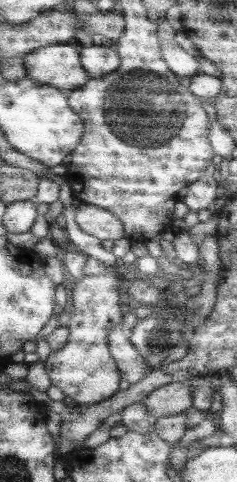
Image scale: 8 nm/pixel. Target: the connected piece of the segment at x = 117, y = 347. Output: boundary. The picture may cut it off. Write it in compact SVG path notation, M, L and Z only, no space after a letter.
M121 324L115 325L109 333L107 344L123 379L133 385L147 376L147 362L143 362L135 346L131 344L130 331L123 330Z

